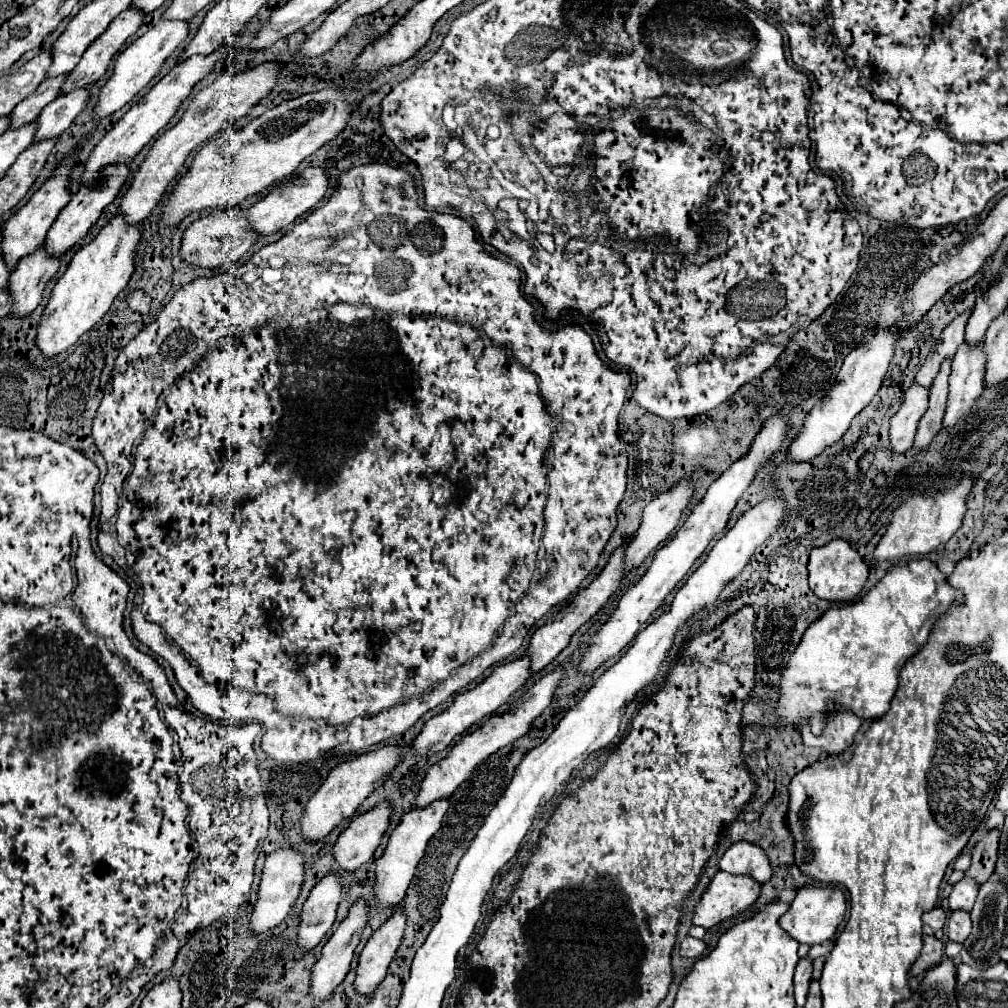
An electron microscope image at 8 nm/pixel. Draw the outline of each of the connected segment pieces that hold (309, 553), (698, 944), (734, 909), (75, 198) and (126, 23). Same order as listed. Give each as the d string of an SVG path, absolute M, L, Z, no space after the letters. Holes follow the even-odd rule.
M370 163L370 165L360 165L360 167L352 167L352 169L348 169L348 171L342 171L342 173L340 173L340 175L338 175L338 185L336 185L336 189L334 189L334 193L332 193L332 195L330 195L330 197L328 197L328 199L326 199L326 201L324 201L324 203L322 203L322 205L318 205L318 207L316 207L316 209L314 209L314 211L312 211L312 213L310 213L310 215L308 215L308 217L306 217L306 219L302 219L302 221L300 221L300 223L296 223L296 225L294 225L294 227L292 227L292 229L290 229L290 231L288 231L288 233L286 233L286 235L282 235L282 237L280 237L280 239L278 239L278 241L276 241L276 243L272 243L272 245L266 245L266 247L262 247L262 249L260 249L260 250L259 250L259 251L258 251L258 253L255 253L255 254L253 254L253 255L252 255L252 257L251 257L251 259L250 259L250 260L249 260L249 261L248 261L248 262L247 262L247 263L244 263L244 265L242 265L242 267L238 267L238 269L230 269L230 271L226 271L226 273L220 273L220 275L216 275L216 277L210 277L210 279L204 279L204 277L202 277L202 279L196 279L196 281L192 281L192 283L190 283L190 285L186 285L186 287L182 287L182 289L178 289L178 291L176 291L176 293L174 293L174 295L172 295L172 301L170 301L170 303L168 303L168 305L166 305L166 307L164 307L164 309L162 309L162 311L160 311L160 315L158 315L158 319L156 319L156 321L154 321L154 323L150 323L150 325L148 325L148 327L144 327L144 329L142 329L142 331L140 331L140 333L138 333L138 335L136 335L136 337L134 337L134 339L132 339L132 341L130 341L130 343L128 343L128 345L126 345L126 347L124 347L124 349L122 349L122 351L120 351L120 355L118 355L118 357L116 357L116 363L114 363L114 369L112 369L112 377L110 377L110 381L108 381L108 383L106 383L106 389L104 389L104 397L102 397L102 403L100 403L100 407L98 407L98 413L96 413L96 417L94 417L94 423L92 423L92 435L94 435L94 443L96 443L96 447L98 447L98 449L100 449L100 453L102 453L102 457L104 457L104 459L106 459L106 465L108 465L108 473L106 473L106 477L104 477L104 481L102 481L102 485L101 485L101 487L100 487L100 496L101 496L101 512L100 512L100 516L99 516L99 526L100 526L100 531L102 531L102 530L101 530L101 525L102 525L102 524L104 524L104 523L109 523L109 524L110 524L110 526L111 526L111 530L110 530L110 533L98 533L98 547L100 547L100 551L102 551L102 555L108 555L108 557L112 557L112 559L114 559L114 561L115 561L115 562L116 562L116 563L117 563L117 564L118 564L118 565L119 565L119 566L120 566L120 567L121 567L121 568L122 568L122 569L125 569L125 568L126 568L126 563L128 563L128 574L130 574L130 575L132 575L132 576L131 576L131 577L132 577L132 578L133 578L133 580L134 580L134 581L135 581L135 582L136 582L136 583L137 583L137 584L138 584L138 585L139 585L139 580L138 580L138 577L140 577L140 583L142 583L142 591L144 591L144 595L142 595L142 597L141 597L141 595L140 595L140 592L142 592L142 591L141 591L141 590L139 590L139 594L138 594L138 595L136 595L136 597L135 597L135 599L134 599L134 600L135 600L135 603L136 603L136 604L135 604L135 605L140 605L140 604L141 604L141 603L142 603L142 607L140 607L140 609L142 609L142 613L144 613L144 615L142 615L142 613L140 613L140 611L138 611L138 609L136 609L136 607L134 607L134 609L132 609L132 613L130 613L130 619L132 619L132 631L134 631L134 635L136 635L136 639L138 639L138 641L142 641L142 643L144 643L144 645L148 645L148 647L150 647L150 649L152 649L152 651L154 651L154 653L158 653L158 655L162 655L162 657L164 657L164 659L166 659L166 661L168 661L168 663L170 663L170 667L172 667L172 669L174 669L174 675L176 675L176 681L178 681L178 685L180 685L180 687L182 687L182 689L184 689L184 691L186 691L186 695L188 695L188 699L190 699L190 701L192 701L192 705L194 705L194 707L196 707L196 709L198 709L198 711L202 711L202 713L204 713L204 715L208 715L208 717L212 717L212 719L218 719L218 687L216 687L216 685L230 685L230 687L236 687L236 689L244 689L244 691L250 691L250 692L248 692L248 693L252 693L252 695L254 695L254 697L260 697L260 701L264 701L264 705L262 705L262 703L260 703L260 711L258 711L258 721L248 721L248 722L255 722L255 723L258 723L258 724L262 724L262 725L261 725L261 727L262 727L262 731L264 731L264 737L262 737L262 749L264 749L264 753L266 753L266 755L268 755L268 757L270 757L270 759L274 759L274 761L278 761L278 762L294 762L294 763L304 763L304 762L308 762L308 761L312 761L312 759L317 759L317 758L318 758L318 757L322 757L322 756L323 756L323 757L326 757L326 756L329 756L329 755L346 755L346 754L349 754L349 752L355 752L355 751L357 751L357 750L359 750L359 749L362 749L362 748L366 748L366 747L372 747L372 745L378 745L378 743L380 743L380 741L384 741L384 739L390 739L390 737L394 737L394 735L402 735L402 733L406 733L406 731L408 731L408 729L410 729L410 727L412 727L412 725L414 725L414 723L416 723L416 721L418 721L418 719L420 719L420 717L422 717L422 715L424 715L424 713L426 713L426 711L430 711L430 709L434 709L434 707L436 707L436 705L440 705L440 703L446 703L446 701L448 701L448 697L450 697L450 695L454 695L454 693L456 693L456 691L462 691L462 689L464 689L464 687L466 687L466 685L470 685L470 683L472 683L472 681L474 681L474 679L478 679L478 677L480 677L480 675L482 675L482 673L484 673L484 671L486 671L486 669L488 669L488 667L492 667L492 665L494 665L494 663L498 663L498 661L502 661L502 660L503 660L503 659L506 659L506 657L508 657L508 655L510 655L510 653L514 653L514 651L516 651L516 649L518 649L518 647L520 647L520 645L522 645L522 641L524 641L524 637L526 637L526 633L528 633L528 629L530 629L530 627L532 627L532 625L534 625L534 623L536 623L536 621L538 621L538 619L540 619L540 617L542 617L542 615L546 615L546 613L548 613L548 611L550 611L550 609L552 609L552 607L554 607L554 605L556 605L556 603L560 603L560 601L564 601L564 599L566 599L566 597L568 597L568 595L572 595L572 593L576 593L576 591L578 591L578 585L580 585L580 583L582 583L582 581L584 581L584 579L586 579L586 577L587 577L587 576L588 576L588 574L589 574L589 573L590 573L590 572L591 572L591 571L592 571L592 569L594 569L594 567L596 567L596 563L598 563L598 557L600 557L600 551L602 551L602 549L604 549L604 545L606 545L606 541L608 541L608 539L610 539L610 535L612 535L612 531L614 531L614 527L616 527L616 507L618 507L618 503L620 503L620 501L622 501L622 497L624 497L624 491L626 491L626 467L628 467L628 457L626 457L626 448L625 448L625 443L624 443L624 441L622 441L622 439L620 439L620 431L618 431L618 413L620 413L620 409L622 409L622 403L624 403L624 402L625 402L625 399L626 399L626 395L627 395L627 391L628 391L628 387L630 387L630 375L628 375L628 373L616 373L616 371L612 371L612 369L610 369L610 367L608 367L608 365L604 365L604 363L602 363L602 361L600 361L600 357L598 357L598 355L596 355L596 349L594 349L594 343L592 343L592 339L590 339L590 335L588 335L588 333L584 333L584 331L582 331L582 329L580 329L580 327L576 327L576 325L568 325L568 327L562 327L562 329L558 329L558 331L554 331L554 333L550 333L550 331L546 331L546 329L542 329L542 327L540 327L540 325L538 325L538 323L536 323L536 321L534 321L534 309L532 309L532 305L530 305L530 303L528 303L528 301L526 301L526 299L524 299L524 297L522 297L522 295L520 295L520 271L518 271L518 268L517 268L517 267L516 267L516 266L515 266L515 265L513 265L513 264L511 264L511 263L509 263L509 262L506 262L506 261L498 261L498 259L497 259L497 258L495 258L495 257L492 257L492 255L488 255L488 253L482 253L482 245L480 245L480 241L478 241L478 239L476 239L476 233L474 233L474 229L472 229L472 227L470 227L470 225L468 225L468 221L464 221L464 219L460 219L460 217L456 217L456 215L442 215L442 213L436 213L436 211L426 211L426 209L422 209L422 207L418 207L418 203L416 203L416 191L414 191L414 185L412 185L412 177L410 177L410 175L408 175L408 173L404 173L404 171L402 171L402 169L396 169L396 167L390 167L390 165L382 165L382 163ZM370 309L390 309L390 311L400 311L400 313L390 313L390 311L378 311L378 313L374 313L374 311L370 311ZM126 369L164 369L164 371L162 371L162 373L126 373ZM166 369L192 369L192 371L186 371L186 373L166 373ZM552 441L554 441L554 461L552 461L552 471L550 471L550 461L548 461L548 451L550 451L550 447L552 447ZM542 531L544 531L544 541L542 541L542 543L544 543L544 559L542 559L542 563L540 563L540 567L538 567L538 569L536 569L536 553L538 553L538 547L540 547L540 539L542 539ZM534 569L536 569L536 575L538 575L538 581L532 581L532 583L530 583L530 579L532 579L532 573L534 573Z
M684 937L680 941L680 955L686 959L698 959L702 957L706 945L702 939L694 939L694 937Z
M718 871L696 905L692 925L710 929L726 917L748 909L758 899L758 893L760 883L752 877L738 877Z
M112 165L106 169L106 175L102 179L102 185L98 185L96 189L80 189L76 195L72 195L70 203L62 209L62 213L56 217L56 221L52 223L52 227L48 229L46 241L42 243L44 251L50 257L62 257L68 249L72 249L80 239L84 239L90 231L90 227L98 221L98 217L102 215L102 209L112 203L122 187L122 183L128 179L128 165Z
M126 9L124 13L120 13L106 29L106 33L102 33L82 55L80 63L74 67L74 71L70 73L70 77L66 77L64 85L60 87L60 95L70 93L74 89L80 87L88 87L94 81L98 81L112 57L122 49L122 45L128 41L128 37L132 37L138 27L142 25L146 17L142 13L138 13L136 9Z

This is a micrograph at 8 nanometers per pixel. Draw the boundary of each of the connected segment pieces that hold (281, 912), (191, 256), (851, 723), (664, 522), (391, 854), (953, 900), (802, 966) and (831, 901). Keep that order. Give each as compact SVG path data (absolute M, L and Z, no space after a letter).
M278 849L266 857L266 863L262 869L262 879L258 885L258 899L254 903L252 917L248 923L250 935L258 935L268 929L274 929L276 925L280 925L286 919L286 915L290 913L290 907L294 905L294 901L300 893L300 887L304 881L302 871L304 871L304 859L294 849Z
M226 209L224 213L212 213L208 217L202 217L194 221L182 237L180 245L180 259L190 267L204 267L204 269L216 269L222 265L238 263L238 259L254 245L258 237L246 229L246 213L240 209Z
M832 711L826 723L826 731L820 737L814 737L806 727L800 729L802 741L806 747L818 747L830 757L842 755L854 741L854 735L860 727L862 719L858 719L850 711Z
M688 479L680 481L678 485L674 485L670 491L658 495L646 509L644 509L644 517L642 517L642 523L638 527L638 531L634 533L634 537L630 539L626 551L624 551L624 569L626 571L634 571L636 567L640 567L640 563L652 553L658 549L658 545L670 535L670 531L678 525L678 519L682 517L684 509L688 507L690 503L690 497L692 497L692 483Z
M448 799L434 801L434 805L428 805L426 809L420 809L420 811L408 811L398 823L398 827L390 833L384 855L376 861L376 883L374 883L372 909L386 909L386 907L396 907L398 903L402 903L406 889L414 877L414 869L418 861L422 859L430 837L442 827L442 817L446 815L446 809L448 809Z
M964 877L960 879L950 897L948 897L948 903L950 903L950 909L956 911L956 909L966 909L966 911L972 911L974 907L974 901L978 897L978 891L980 891L980 883L976 883L972 877Z
M802 957L798 961L796 973L794 973L794 997L796 997L798 1007L804 1007L804 1003L806 1003L806 993L808 993L810 979L812 979L812 959Z
M828 885L802 887L798 889L794 901L790 903L790 909L780 917L780 925L796 941L806 943L806 945L818 945L832 939L832 935L836 933L838 925L844 919L844 913L846 913L846 895L842 889L828 887Z

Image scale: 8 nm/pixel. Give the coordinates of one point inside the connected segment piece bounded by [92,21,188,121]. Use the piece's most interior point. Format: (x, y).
(136, 65)

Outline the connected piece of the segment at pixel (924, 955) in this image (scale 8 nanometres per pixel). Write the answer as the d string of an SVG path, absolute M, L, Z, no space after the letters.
M924 935L922 941L924 941L924 947L920 951L920 957L910 967L910 975L914 975L914 977L926 973L926 969L938 965L942 961L942 957L944 957L944 943L940 939Z

